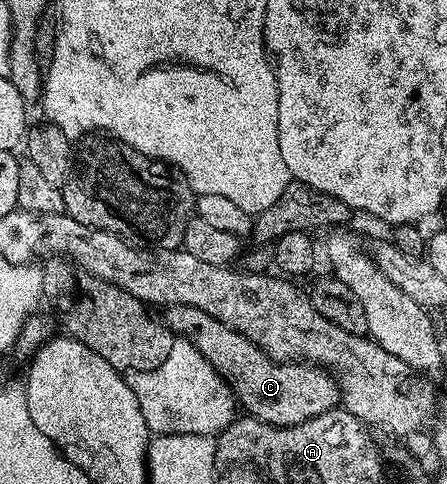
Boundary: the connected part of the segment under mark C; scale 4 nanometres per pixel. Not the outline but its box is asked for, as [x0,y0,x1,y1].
[162,306,340,426]

